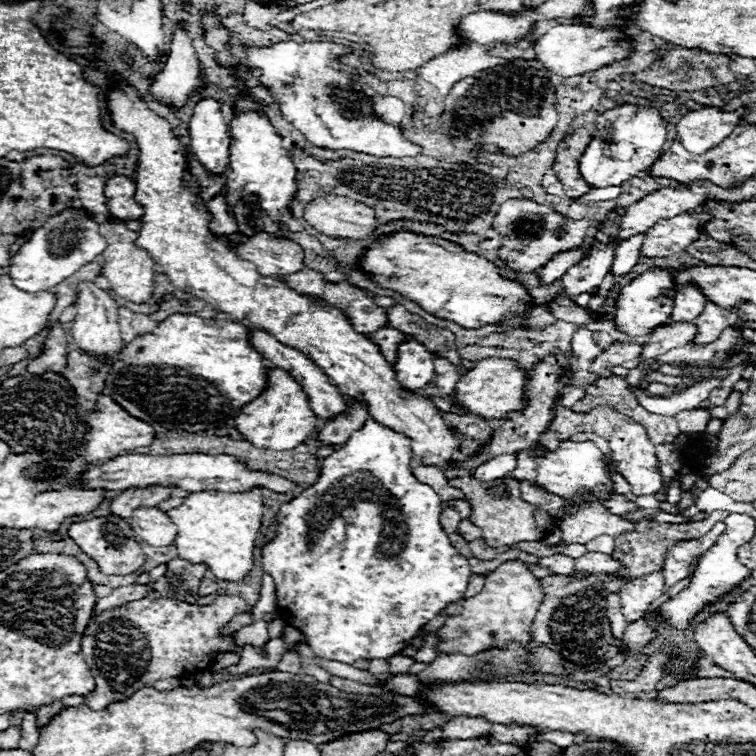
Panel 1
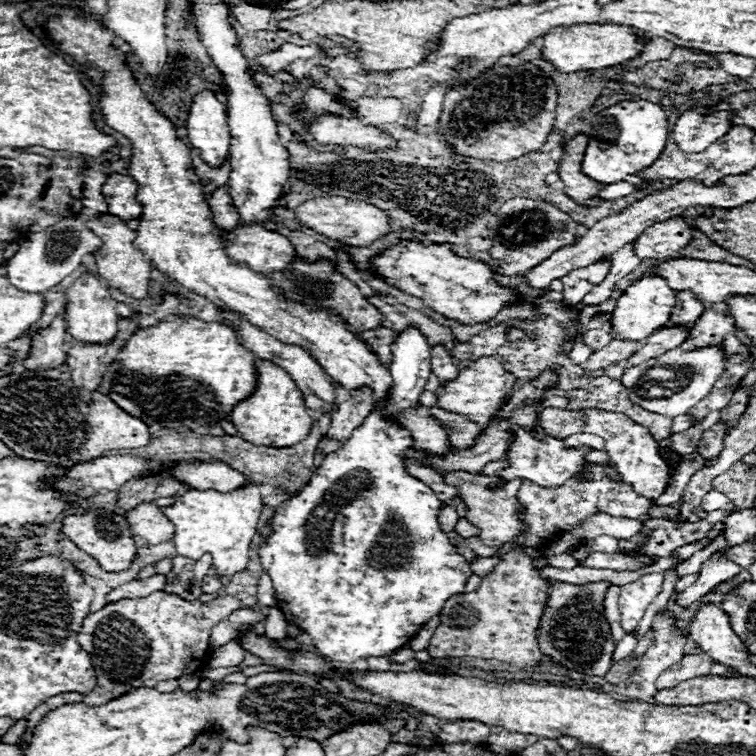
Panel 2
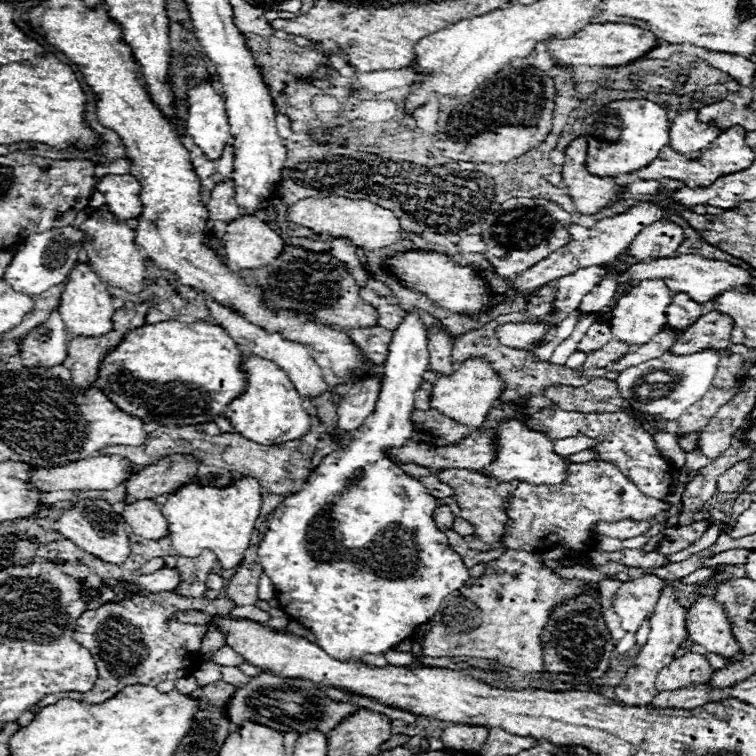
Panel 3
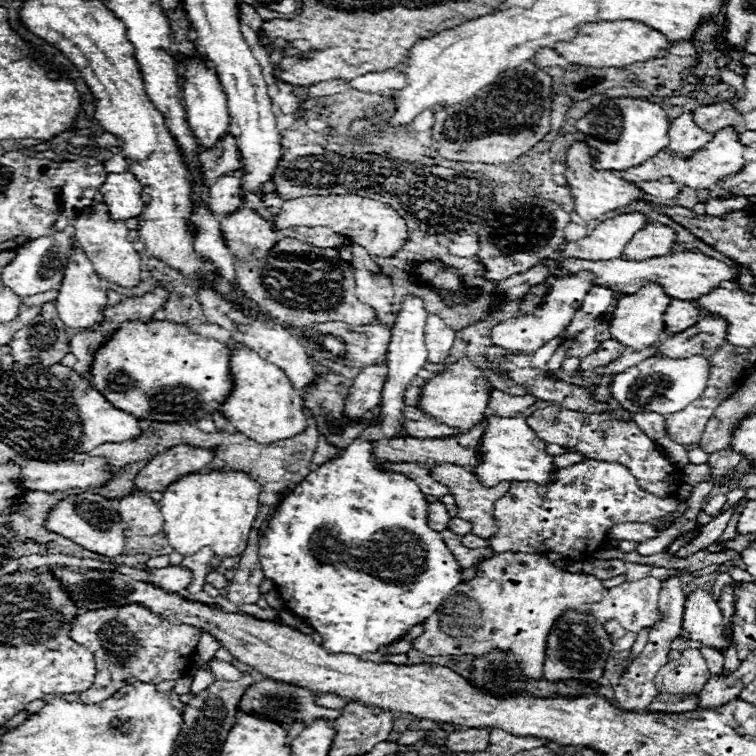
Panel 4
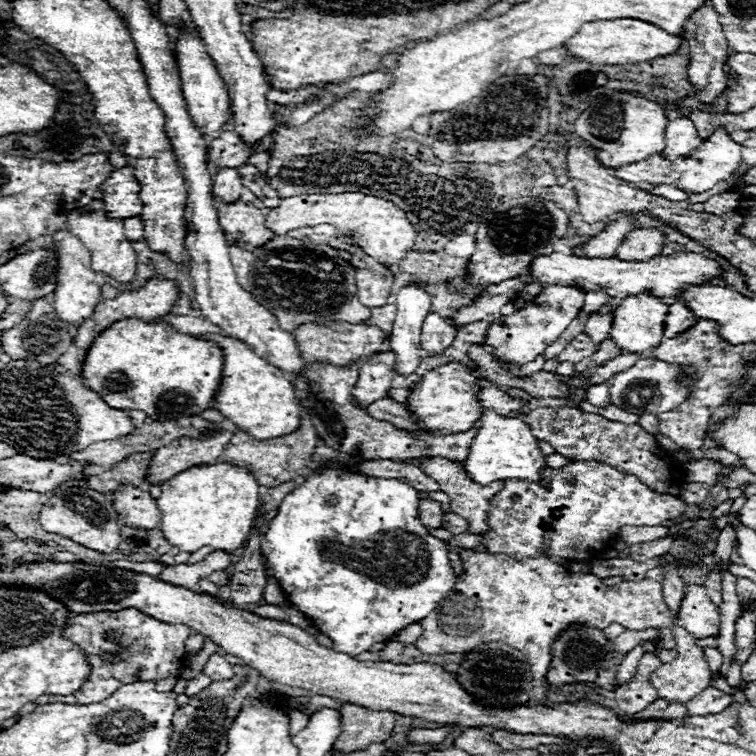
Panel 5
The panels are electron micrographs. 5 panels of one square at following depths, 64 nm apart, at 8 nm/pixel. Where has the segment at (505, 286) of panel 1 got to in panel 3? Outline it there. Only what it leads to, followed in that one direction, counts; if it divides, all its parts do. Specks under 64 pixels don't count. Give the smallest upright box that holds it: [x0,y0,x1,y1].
[388,250,492,312]

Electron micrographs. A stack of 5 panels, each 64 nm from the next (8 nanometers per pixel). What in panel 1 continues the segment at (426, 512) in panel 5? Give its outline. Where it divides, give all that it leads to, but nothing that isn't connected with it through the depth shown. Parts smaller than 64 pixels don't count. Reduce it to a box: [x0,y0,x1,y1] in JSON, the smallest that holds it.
[440,508,460,534]

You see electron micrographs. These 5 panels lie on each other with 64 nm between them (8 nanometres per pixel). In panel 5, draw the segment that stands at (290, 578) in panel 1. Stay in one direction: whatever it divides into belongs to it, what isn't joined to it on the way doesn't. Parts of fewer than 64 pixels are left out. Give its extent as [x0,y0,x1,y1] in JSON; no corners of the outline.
[260,284,456,656]

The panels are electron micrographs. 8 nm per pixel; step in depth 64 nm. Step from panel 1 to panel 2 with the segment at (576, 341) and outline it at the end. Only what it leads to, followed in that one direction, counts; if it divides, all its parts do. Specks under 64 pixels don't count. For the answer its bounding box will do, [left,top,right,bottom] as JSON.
[570,338,592,364]

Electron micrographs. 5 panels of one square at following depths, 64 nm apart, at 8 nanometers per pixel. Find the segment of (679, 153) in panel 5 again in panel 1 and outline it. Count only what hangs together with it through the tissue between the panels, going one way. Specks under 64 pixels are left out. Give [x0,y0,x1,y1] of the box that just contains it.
[676,108,746,154]

